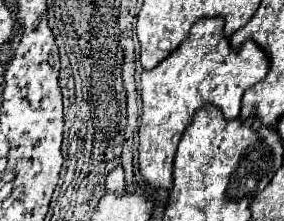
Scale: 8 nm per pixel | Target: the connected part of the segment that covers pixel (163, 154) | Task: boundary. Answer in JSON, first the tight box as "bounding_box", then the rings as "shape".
{"bounding_box":[140,17,266,189],"shape":[[[206,17],[198,21],[188,41],[182,43],[170,57],[150,71],[142,71],[142,121],[140,121],[140,177],[150,189],[172,189],[172,169],[178,143],[192,123],[194,115],[204,105],[214,105],[226,119],[236,119],[240,113],[242,93],[266,77],[266,55],[258,45],[246,41],[246,45],[234,53],[224,37],[224,21]]]}

